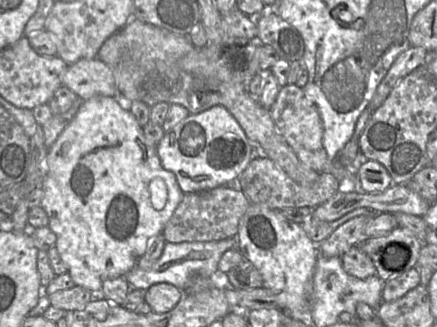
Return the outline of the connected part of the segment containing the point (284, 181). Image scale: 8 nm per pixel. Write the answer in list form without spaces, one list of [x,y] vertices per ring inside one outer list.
[[[258,157],[249,162],[245,170],[239,175],[236,184],[243,191],[250,203],[265,204],[271,209],[288,209],[301,207],[315,208],[326,202],[339,191],[339,182],[329,172],[319,173],[319,178],[312,185],[301,185],[292,180],[270,158]]]

